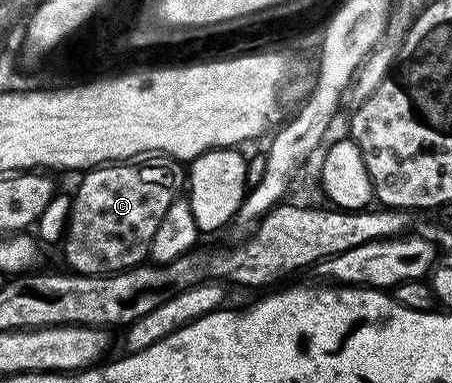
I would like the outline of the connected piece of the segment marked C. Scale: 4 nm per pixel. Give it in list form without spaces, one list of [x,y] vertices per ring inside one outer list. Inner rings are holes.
[[[148,157],[143,161],[121,161],[93,167],[83,172],[79,176],[79,179],[80,184],[76,187],[76,195],[73,194],[71,196],[72,211],[68,214],[66,234],[62,240],[64,259],[72,266],[69,268],[77,275],[110,275],[113,271],[129,271],[131,267],[139,267],[149,258],[148,250],[150,249],[150,241],[154,241],[154,233],[158,230],[158,225],[162,225],[162,217],[166,217],[166,209],[170,209],[172,202],[181,194],[182,188],[186,183],[186,171],[179,159],[173,159],[171,157]]]

